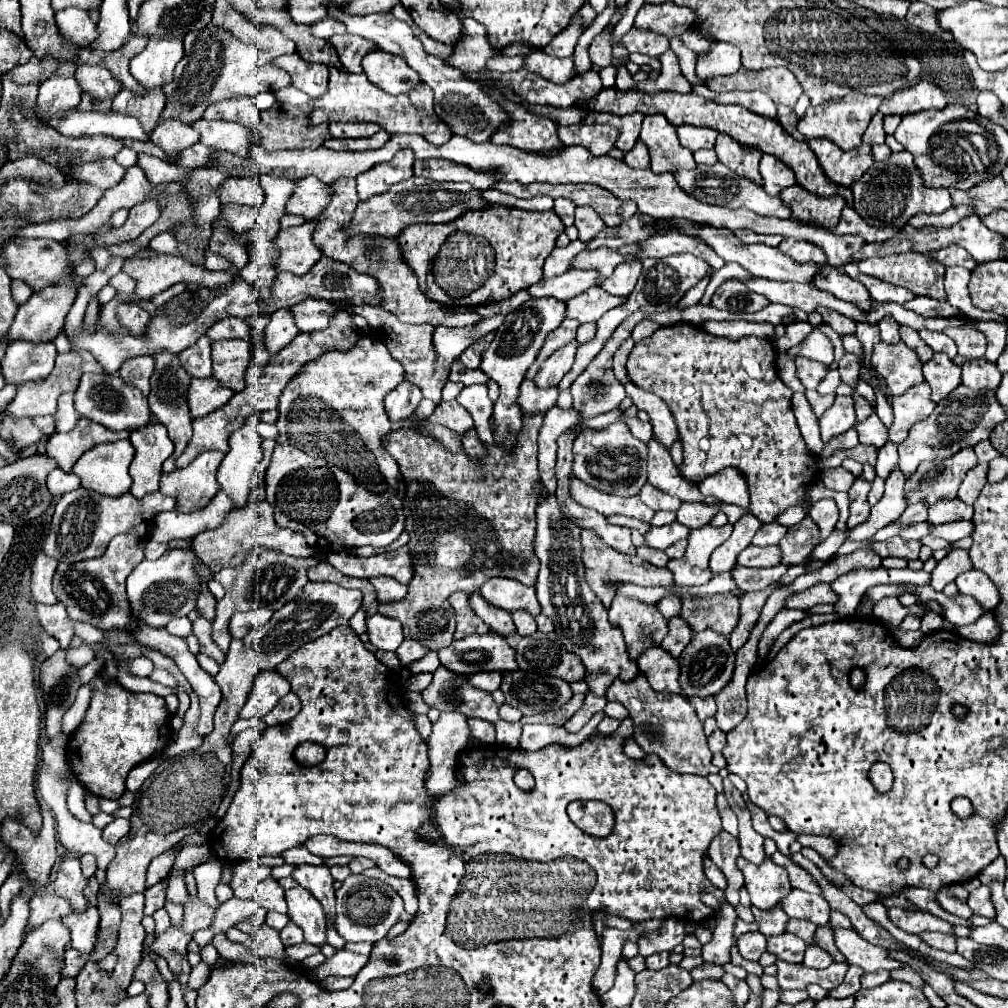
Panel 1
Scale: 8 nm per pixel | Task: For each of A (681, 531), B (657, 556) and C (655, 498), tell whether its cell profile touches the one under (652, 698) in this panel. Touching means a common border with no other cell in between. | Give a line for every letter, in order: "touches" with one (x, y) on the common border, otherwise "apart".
A: apart
B: apart
C: apart

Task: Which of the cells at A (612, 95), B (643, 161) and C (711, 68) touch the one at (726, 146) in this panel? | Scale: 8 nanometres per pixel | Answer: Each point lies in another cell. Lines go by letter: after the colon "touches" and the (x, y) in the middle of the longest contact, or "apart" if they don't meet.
A: touches (740, 143)
B: apart
C: apart

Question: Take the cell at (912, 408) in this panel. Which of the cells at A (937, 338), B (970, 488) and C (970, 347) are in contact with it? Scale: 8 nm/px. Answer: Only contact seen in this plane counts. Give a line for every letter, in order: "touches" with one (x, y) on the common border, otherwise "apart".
A: apart
B: apart
C: apart

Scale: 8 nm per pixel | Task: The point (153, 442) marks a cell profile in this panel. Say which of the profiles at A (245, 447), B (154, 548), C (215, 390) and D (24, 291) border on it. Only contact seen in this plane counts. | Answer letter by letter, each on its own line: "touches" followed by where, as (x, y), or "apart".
A: apart
B: apart
C: apart
D: apart

